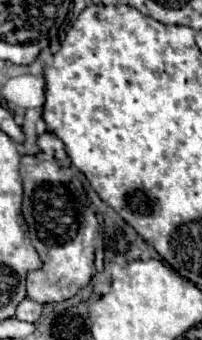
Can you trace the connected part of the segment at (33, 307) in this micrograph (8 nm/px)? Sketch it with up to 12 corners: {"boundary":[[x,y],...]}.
{"boundary":[[30,297],[18,305],[16,319],[34,323],[38,321],[42,303]]}

